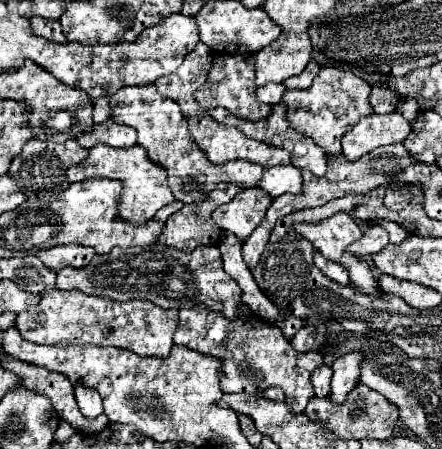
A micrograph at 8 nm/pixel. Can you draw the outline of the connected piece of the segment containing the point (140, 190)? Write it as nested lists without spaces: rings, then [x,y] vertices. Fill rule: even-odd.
[[[134,144],[130,150],[118,150],[112,146],[94,146],[90,148],[90,156],[80,162],[78,166],[72,166],[66,172],[70,182],[78,180],[88,180],[88,178],[116,178],[124,182],[124,192],[122,192],[122,202],[120,202],[120,216],[132,224],[140,224],[148,218],[152,218],[162,206],[170,204],[174,200],[172,190],[168,186],[168,174],[156,164],[150,162],[146,150],[142,146]]]

